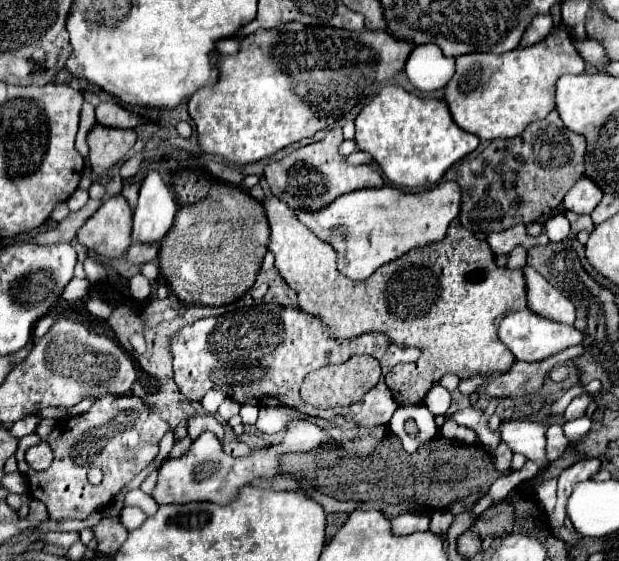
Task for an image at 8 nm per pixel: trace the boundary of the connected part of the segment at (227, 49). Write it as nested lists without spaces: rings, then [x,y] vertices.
[[[236,37],[220,39],[220,41],[216,43],[216,49],[218,49],[218,53],[222,53],[222,55],[232,55],[232,53],[238,51],[238,47],[240,47],[240,43],[238,43]]]

